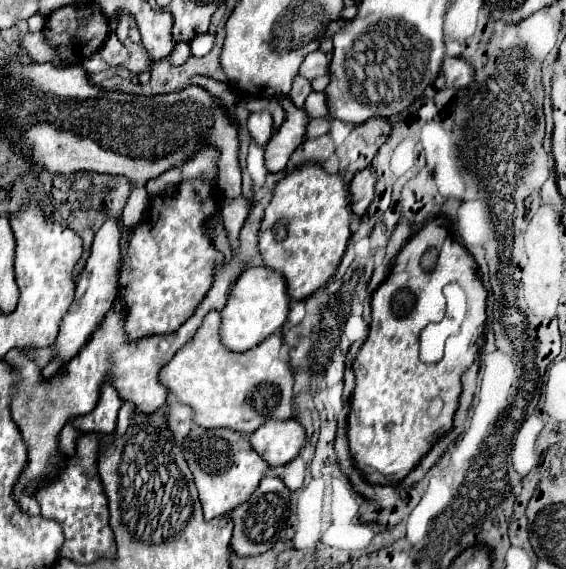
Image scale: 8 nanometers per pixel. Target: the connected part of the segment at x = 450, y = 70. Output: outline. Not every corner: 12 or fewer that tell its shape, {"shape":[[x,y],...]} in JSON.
{"shape":[[444,58],[442,74],[452,88],[466,88],[474,68],[464,58]]}

